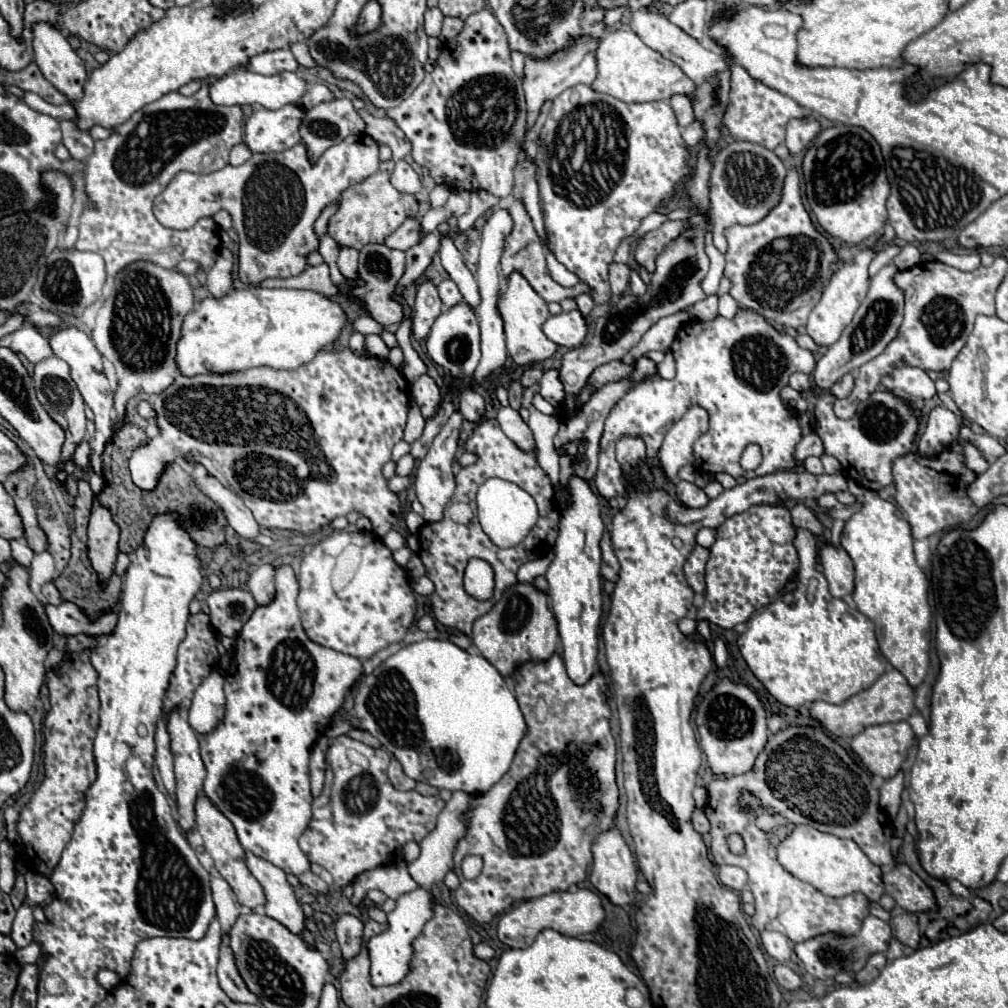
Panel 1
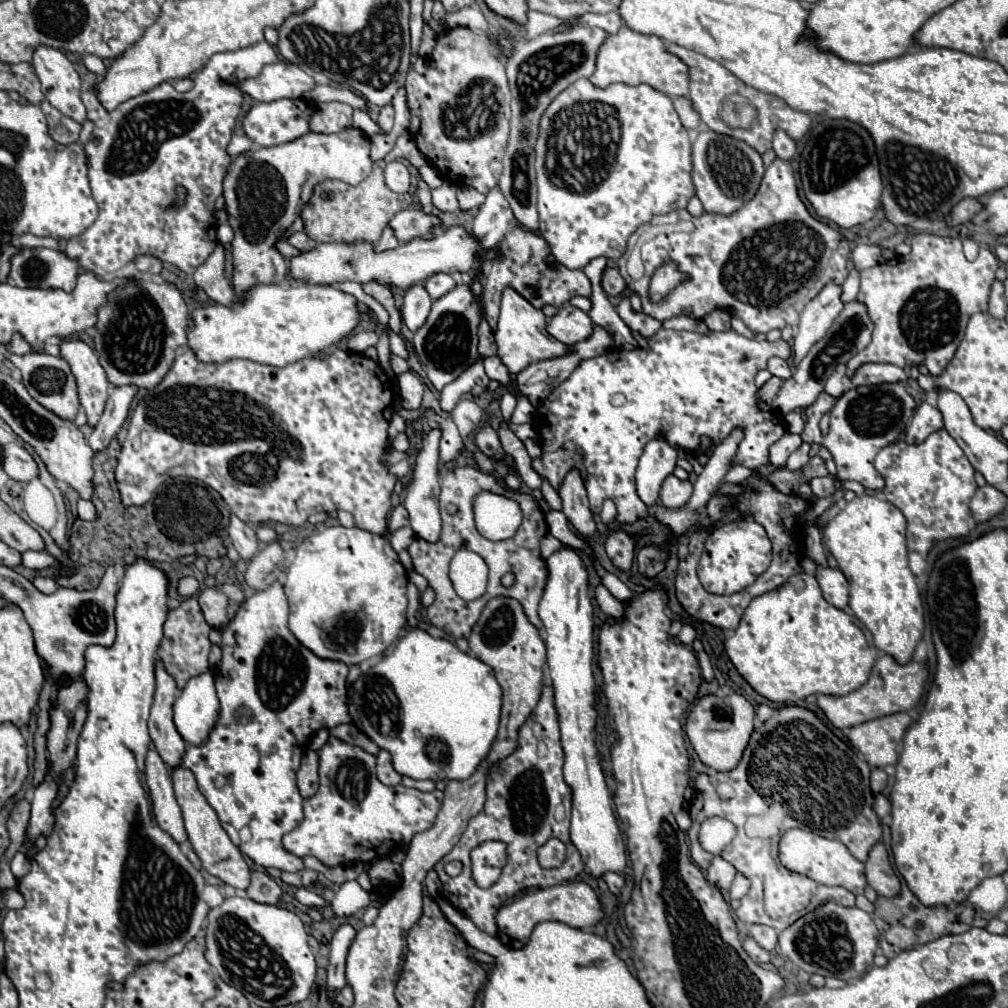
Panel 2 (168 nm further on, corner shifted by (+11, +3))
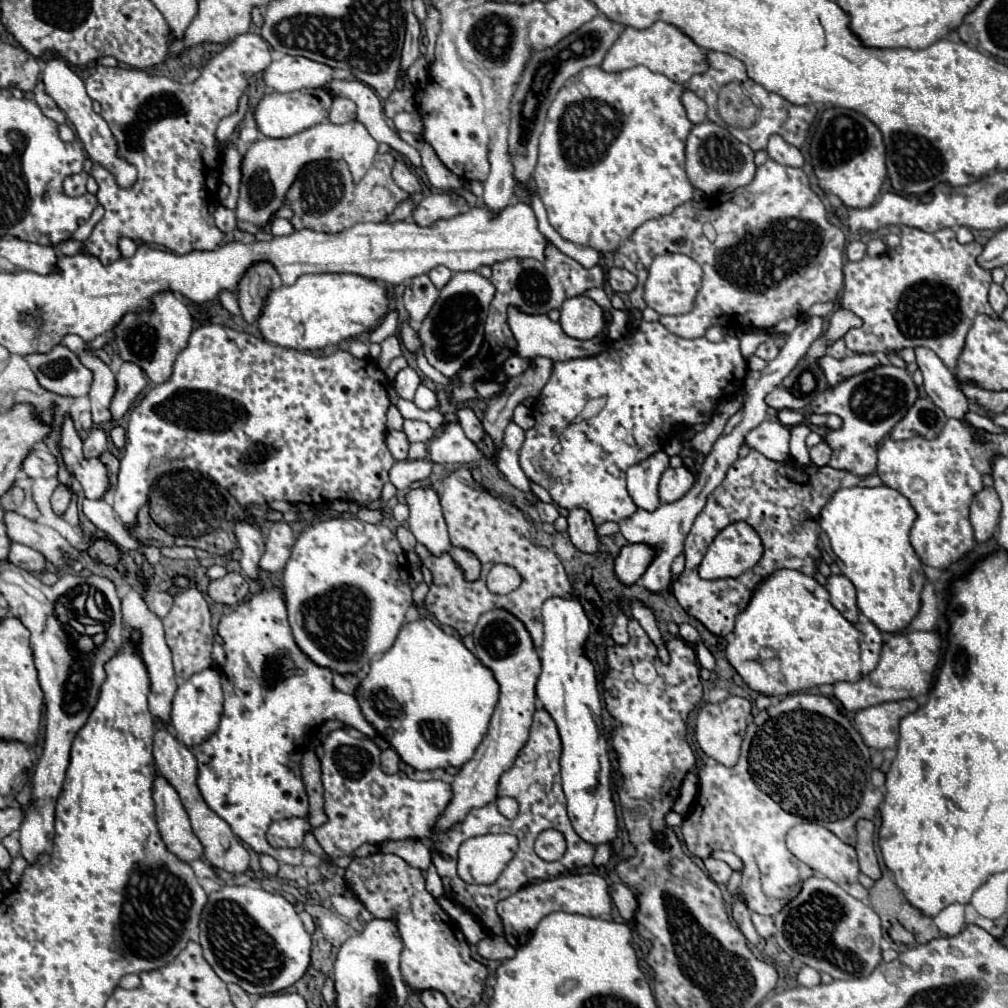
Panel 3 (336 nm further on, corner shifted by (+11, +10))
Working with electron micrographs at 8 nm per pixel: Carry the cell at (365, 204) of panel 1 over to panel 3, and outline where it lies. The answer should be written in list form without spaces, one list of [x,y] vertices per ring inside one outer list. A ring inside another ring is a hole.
[[[390,153],[376,155],[374,165],[370,171],[358,181],[352,181],[352,175],[348,171],[348,165],[344,161],[316,161],[306,165],[290,191],[286,193],[286,205],[292,207],[294,217],[290,219],[294,229],[310,227],[312,231],[344,231],[346,227],[352,227],[354,223],[382,223],[386,217],[398,207],[398,203],[406,201],[410,193],[402,191],[390,171],[394,165],[394,157]]]

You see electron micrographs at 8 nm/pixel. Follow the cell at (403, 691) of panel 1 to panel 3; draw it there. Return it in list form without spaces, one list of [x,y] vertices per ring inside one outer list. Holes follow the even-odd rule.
[[[418,619],[402,625],[394,645],[370,663],[368,675],[356,689],[356,699],[366,721],[398,751],[400,759],[418,771],[426,771],[462,767],[474,757],[498,703],[498,691],[500,685],[490,667],[476,659],[458,637],[446,635],[430,619]]]

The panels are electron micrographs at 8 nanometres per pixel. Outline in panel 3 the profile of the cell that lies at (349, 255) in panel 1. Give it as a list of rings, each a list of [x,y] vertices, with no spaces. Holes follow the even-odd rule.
[[[390,335],[390,337],[382,343],[382,353],[380,353],[380,357],[378,357],[376,361],[378,361],[378,365],[386,371],[388,365],[390,365],[390,361],[392,361],[394,357],[398,357],[398,355],[402,355],[402,343],[400,343],[400,339],[398,339],[396,335]]]

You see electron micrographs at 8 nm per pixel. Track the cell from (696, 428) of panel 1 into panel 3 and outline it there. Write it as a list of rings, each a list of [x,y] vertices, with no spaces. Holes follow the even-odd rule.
[[[656,451],[654,455],[648,455],[642,463],[630,467],[630,471],[626,473],[628,493],[640,509],[654,511],[660,507],[658,481],[668,465],[670,465],[670,457],[664,451]]]

